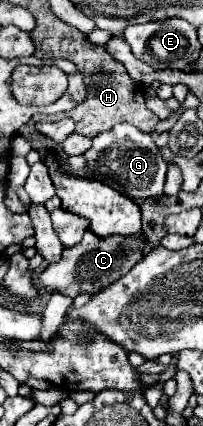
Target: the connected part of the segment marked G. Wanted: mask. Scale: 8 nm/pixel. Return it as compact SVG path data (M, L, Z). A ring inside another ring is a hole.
M118 123L114 129L92 139L92 147L84 153L86 169L92 179L114 187L128 199L148 199L162 195L166 179L166 163L160 159L158 147L148 133L138 131L132 123Z

